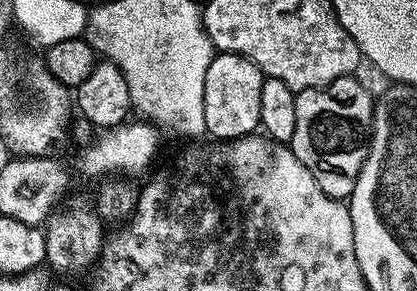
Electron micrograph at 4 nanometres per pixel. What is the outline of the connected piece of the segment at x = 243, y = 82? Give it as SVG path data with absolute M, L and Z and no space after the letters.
M229 53L215 54L208 65L208 73L204 73L204 125L205 134L214 141L229 141L243 139L245 135L253 135L260 127L260 89L262 88L263 73L251 59L244 55Z

